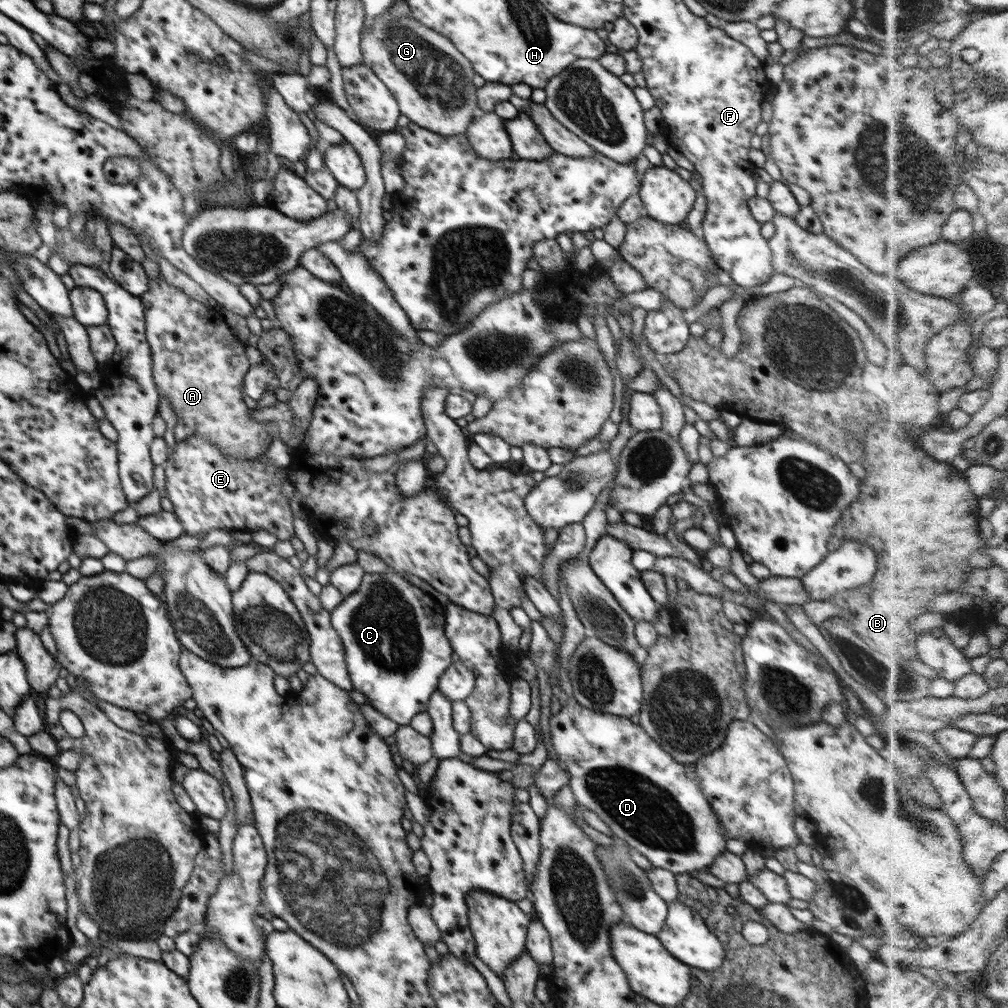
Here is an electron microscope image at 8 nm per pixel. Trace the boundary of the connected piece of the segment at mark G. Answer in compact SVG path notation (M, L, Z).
M385 11L374 20L371 27L363 25L360 47L362 47L363 64L371 68L388 87L396 99L399 112L413 124L442 136L462 135L467 131L470 122L482 114L477 102L477 88L472 83L472 77L476 72L471 62L450 40L420 24L412 16L392 16Z

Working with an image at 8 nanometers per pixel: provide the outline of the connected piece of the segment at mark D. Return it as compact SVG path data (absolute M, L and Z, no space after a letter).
M575 701L562 706L556 715L552 715L549 718L549 724L551 732L550 742L559 759L566 763L570 778L569 785L574 798L577 800L577 804L595 812L608 825L608 828L610 828L614 835L622 838L622 840L626 840L632 848L636 848L642 856L646 856L650 860L652 867L669 870L674 874L701 870L708 868L720 853L727 850L725 834L723 833L723 828L721 828L722 824L719 824L717 814L713 811L705 793L701 791L694 763L688 765L674 760L674 757L670 756L670 753L666 752L660 745L657 745L657 742L650 738L639 724L632 723L628 717L606 714L605 712L594 712L580 706Z

